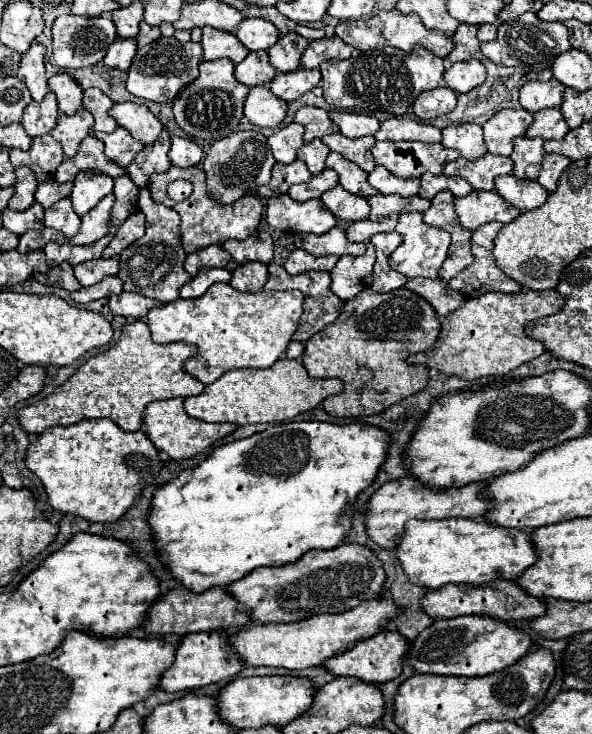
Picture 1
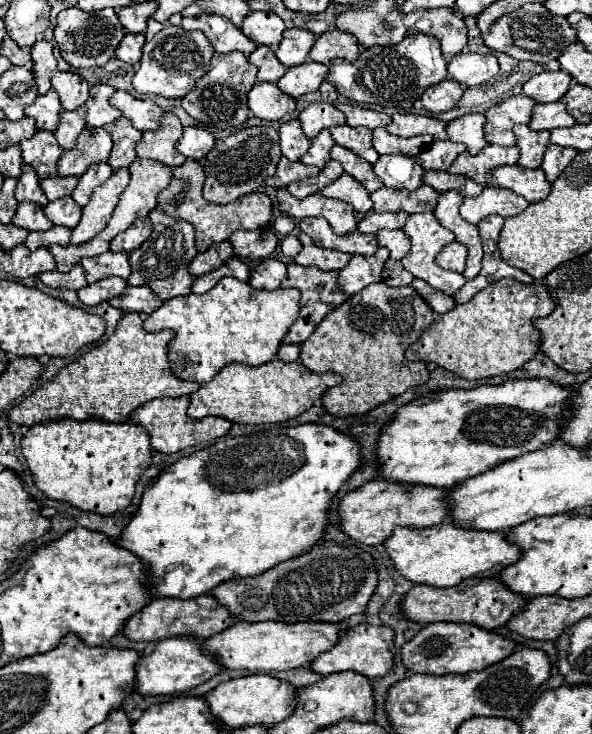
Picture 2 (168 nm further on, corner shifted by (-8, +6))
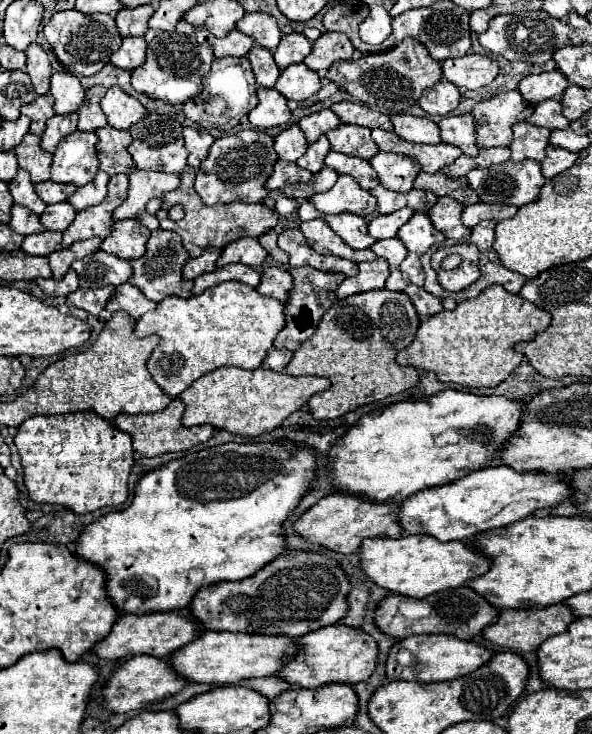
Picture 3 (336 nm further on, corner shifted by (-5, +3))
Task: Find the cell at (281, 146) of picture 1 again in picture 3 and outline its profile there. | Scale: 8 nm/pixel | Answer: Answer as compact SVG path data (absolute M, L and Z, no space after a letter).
M292 124L290 128L282 130L276 138L274 138L274 150L278 154L278 160L286 160L286 162L296 162L308 148L308 142L302 134L302 130L298 128L298 124Z

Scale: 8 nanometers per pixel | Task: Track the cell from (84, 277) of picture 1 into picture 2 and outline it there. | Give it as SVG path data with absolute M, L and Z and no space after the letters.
M103 253L99 257L91 257L91 259L83 259L81 261L85 275L87 275L87 283L95 283L103 277L115 275L115 277L123 277L127 279L131 269L129 269L129 257L127 253Z

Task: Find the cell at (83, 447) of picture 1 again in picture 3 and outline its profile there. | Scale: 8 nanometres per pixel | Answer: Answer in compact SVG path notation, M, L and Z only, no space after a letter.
M74 412L62 416L32 416L18 426L14 444L22 460L24 486L30 492L34 502L60 504L76 514L94 512L102 506L118 506L128 498L128 476L134 462L134 450L130 434L116 430L112 422L92 414L92 412Z

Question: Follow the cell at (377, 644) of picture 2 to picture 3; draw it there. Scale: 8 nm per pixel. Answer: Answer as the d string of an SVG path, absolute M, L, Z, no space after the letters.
M332 624L296 638L294 644L298 652L288 664L284 664L284 668L278 672L278 678L300 688L318 688L332 682L344 682L352 686L354 682L368 680L376 668L376 642L360 628Z

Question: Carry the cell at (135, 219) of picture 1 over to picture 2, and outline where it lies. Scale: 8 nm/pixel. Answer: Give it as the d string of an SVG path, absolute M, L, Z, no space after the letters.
M149 217L145 219L135 219L133 225L123 233L123 235L117 235L113 241L111 241L111 251L113 253L119 253L119 251L133 251L137 247L141 247L141 243L151 235L153 231L153 223Z

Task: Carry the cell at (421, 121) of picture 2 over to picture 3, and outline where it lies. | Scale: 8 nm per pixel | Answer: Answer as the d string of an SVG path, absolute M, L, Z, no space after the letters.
M398 114L392 116L392 124L394 124L394 132L408 142L434 144L434 140L440 140L440 130L436 122L432 122L430 118Z

